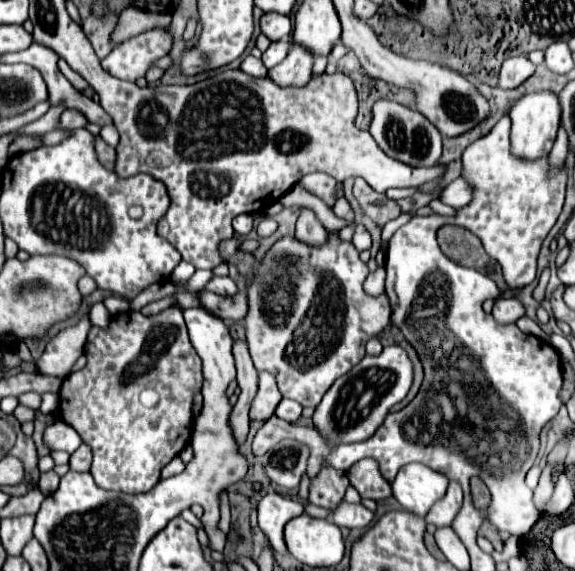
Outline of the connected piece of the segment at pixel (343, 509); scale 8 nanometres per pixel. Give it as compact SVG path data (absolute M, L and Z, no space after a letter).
M342 501L338 505L338 509L332 515L332 521L338 523L340 527L348 527L348 529L362 529L366 525L370 525L372 521L372 513L370 509L366 509L362 503L346 503Z

